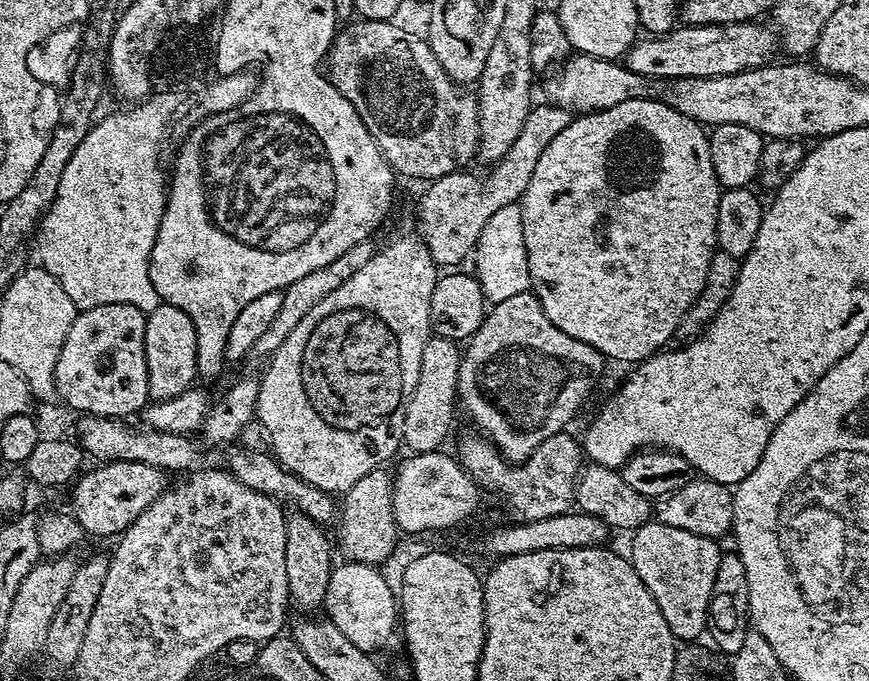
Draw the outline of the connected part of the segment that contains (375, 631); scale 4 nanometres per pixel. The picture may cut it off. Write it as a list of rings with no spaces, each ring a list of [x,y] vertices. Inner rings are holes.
[[[337,563],[330,574],[330,586],[326,586],[324,599],[327,619],[332,620],[358,650],[369,654],[382,647],[398,628],[398,596],[380,571],[371,564]]]

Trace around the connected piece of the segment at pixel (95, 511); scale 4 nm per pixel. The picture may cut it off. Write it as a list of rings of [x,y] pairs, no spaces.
[[[110,460],[92,467],[96,468],[89,467],[75,481],[71,489],[73,492],[72,505],[70,505],[72,515],[84,527],[89,537],[119,537],[120,533],[132,525],[134,518],[138,518],[138,514],[142,514],[142,510],[146,510],[150,502],[157,500],[170,484],[163,468],[146,466],[146,462]]]

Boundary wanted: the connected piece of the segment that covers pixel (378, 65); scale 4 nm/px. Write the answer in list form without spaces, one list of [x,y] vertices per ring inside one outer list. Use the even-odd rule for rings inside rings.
[[[357,19],[357,24],[348,24],[339,29],[332,39],[326,57],[326,75],[332,85],[340,91],[342,98],[358,110],[358,118],[370,130],[370,138],[386,158],[393,173],[413,176],[416,180],[431,182],[457,170],[464,170],[473,159],[477,159],[476,147],[480,141],[478,126],[478,100],[471,91],[461,90],[442,70],[434,50],[430,50],[427,39],[398,30],[391,20],[370,21]]]

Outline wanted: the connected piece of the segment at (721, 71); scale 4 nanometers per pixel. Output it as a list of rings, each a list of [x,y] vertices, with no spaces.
[[[738,22],[737,24],[684,24],[672,29],[661,36],[641,35],[628,47],[622,62],[634,74],[647,76],[649,80],[677,80],[678,78],[714,78],[715,76],[729,76],[746,70],[763,68],[778,52],[778,36],[771,27],[764,22]]]

